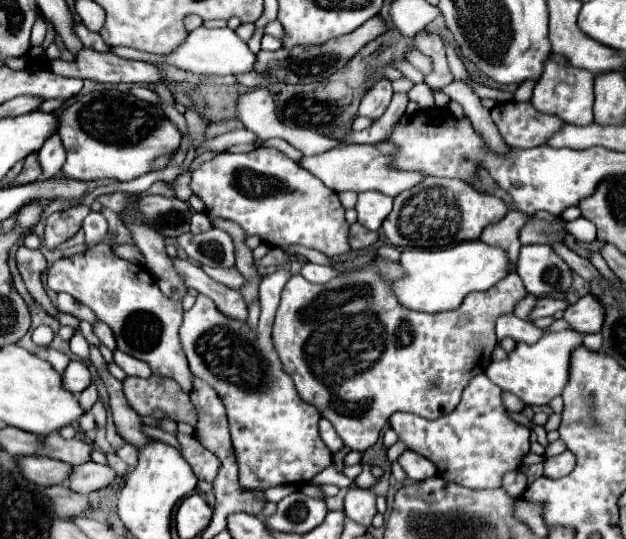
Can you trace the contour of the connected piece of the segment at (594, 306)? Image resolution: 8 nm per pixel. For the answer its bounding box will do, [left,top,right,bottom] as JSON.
[564,295,604,335]

